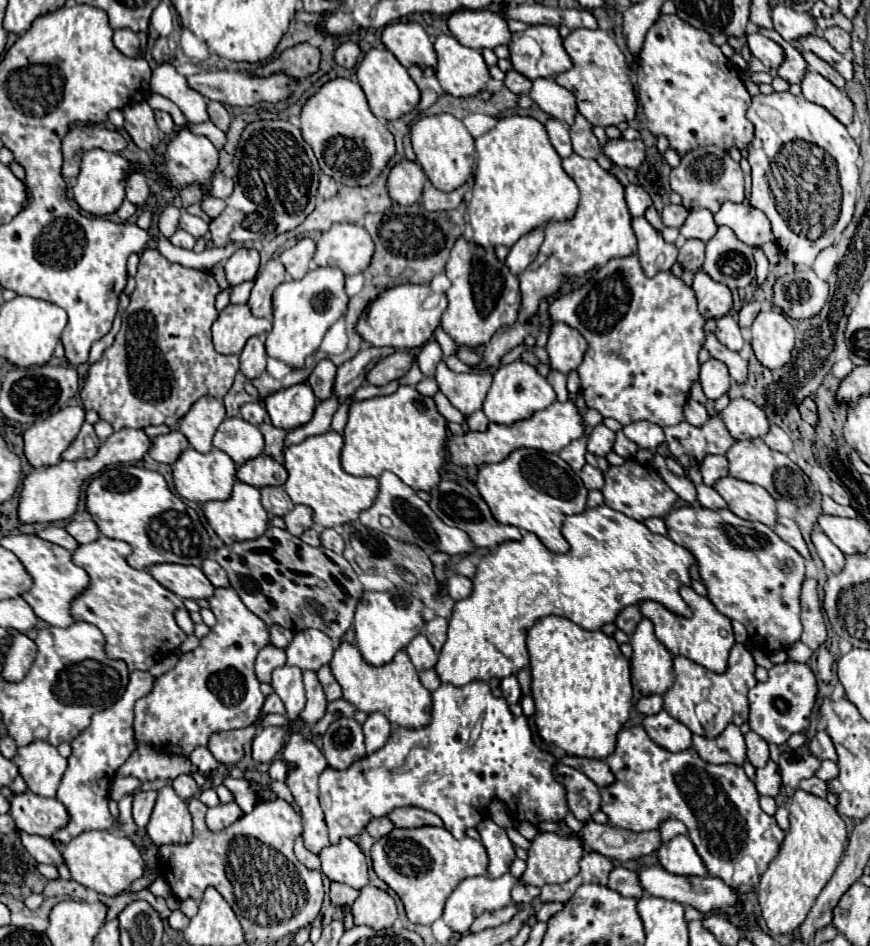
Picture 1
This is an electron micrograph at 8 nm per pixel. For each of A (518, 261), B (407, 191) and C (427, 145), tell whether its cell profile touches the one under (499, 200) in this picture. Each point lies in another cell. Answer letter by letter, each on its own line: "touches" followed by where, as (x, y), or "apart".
A: touches (525, 235)
B: apart
C: touches (475, 160)

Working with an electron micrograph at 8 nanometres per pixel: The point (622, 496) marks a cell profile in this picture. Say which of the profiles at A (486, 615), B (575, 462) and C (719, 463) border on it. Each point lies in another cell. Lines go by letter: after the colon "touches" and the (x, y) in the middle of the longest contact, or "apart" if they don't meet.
A: touches (623, 513)
B: apart
C: apart

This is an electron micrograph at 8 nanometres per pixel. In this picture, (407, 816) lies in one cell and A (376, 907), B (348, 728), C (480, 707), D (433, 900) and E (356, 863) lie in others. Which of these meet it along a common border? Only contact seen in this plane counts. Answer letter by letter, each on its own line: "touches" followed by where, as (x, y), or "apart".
A: apart
B: apart
C: touches (421, 808)
D: touches (419, 826)
E: apart

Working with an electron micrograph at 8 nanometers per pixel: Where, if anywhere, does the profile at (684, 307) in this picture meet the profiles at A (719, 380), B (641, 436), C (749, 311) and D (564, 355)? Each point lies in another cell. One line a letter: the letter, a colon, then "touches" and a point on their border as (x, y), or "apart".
A: touches (698, 372)
B: touches (645, 420)
C: apart
D: touches (581, 334)

